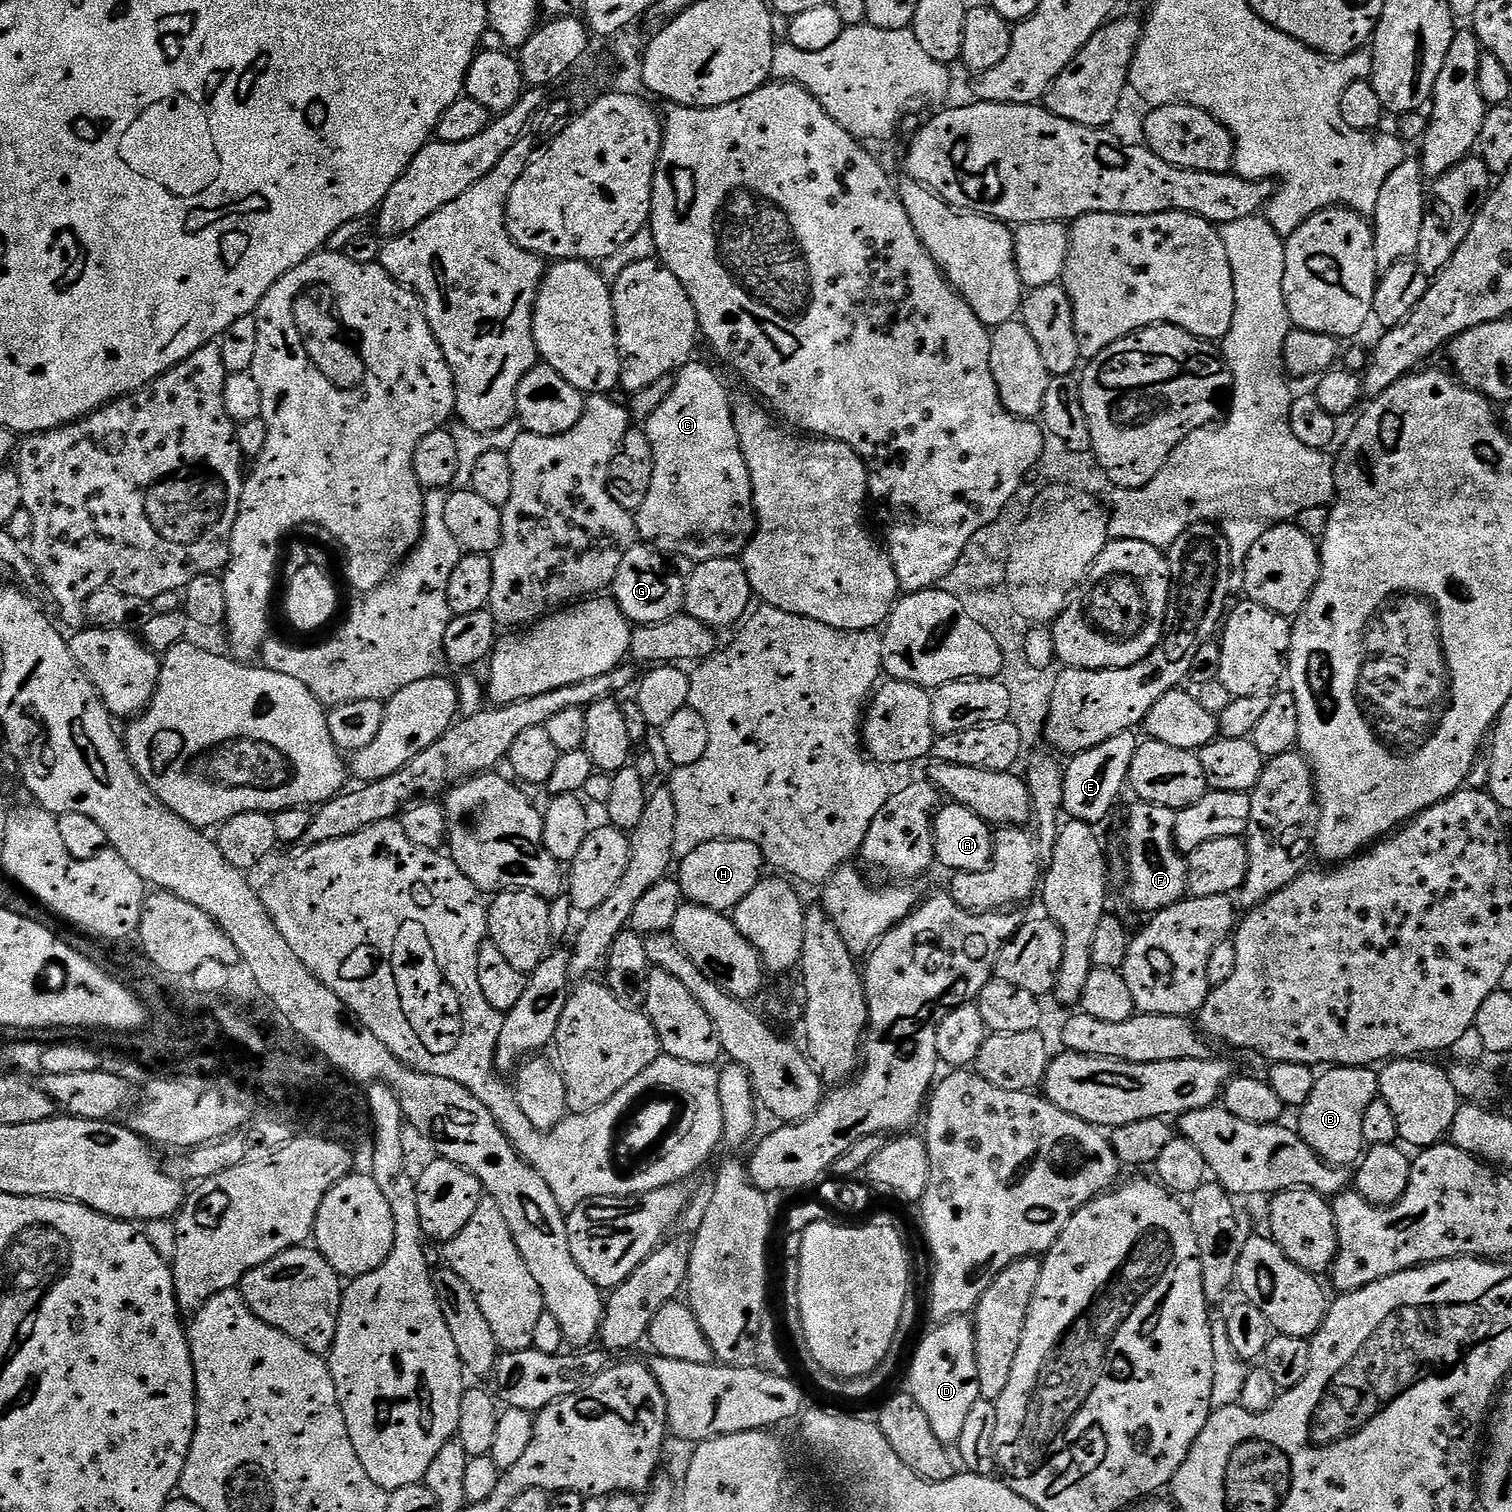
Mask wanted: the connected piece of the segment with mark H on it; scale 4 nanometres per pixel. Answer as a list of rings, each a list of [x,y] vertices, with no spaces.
[[[719,840],[698,846],[694,854],[679,861],[678,883],[681,897],[689,904],[706,906],[715,912],[731,913],[758,886],[765,871],[764,855],[754,842],[745,840]]]

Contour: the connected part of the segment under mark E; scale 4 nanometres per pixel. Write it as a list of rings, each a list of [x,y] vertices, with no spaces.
[[[1135,731],[1119,732],[1114,738],[1106,738],[1098,746],[1071,757],[1064,768],[1064,812],[1073,820],[1081,820],[1093,826],[1112,812],[1120,791],[1128,784],[1130,762],[1134,762],[1138,737]]]

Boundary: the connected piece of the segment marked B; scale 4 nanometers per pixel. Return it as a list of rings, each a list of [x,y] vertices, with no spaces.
[[[1325,1067],[1317,1075],[1310,1098],[1299,1109],[1299,1136],[1318,1153],[1325,1164],[1355,1165],[1366,1151],[1362,1138],[1362,1118],[1366,1114],[1366,1106],[1370,1106],[1370,1102],[1378,1098],[1379,1090],[1380,1077],[1375,1067]]]

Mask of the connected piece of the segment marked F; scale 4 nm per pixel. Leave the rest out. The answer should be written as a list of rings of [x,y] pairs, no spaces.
[[[1133,803],[1128,812],[1128,829],[1124,832],[1126,851],[1126,885],[1128,900],[1140,912],[1155,914],[1174,906],[1189,895],[1188,862],[1176,848],[1176,812],[1157,804]]]

